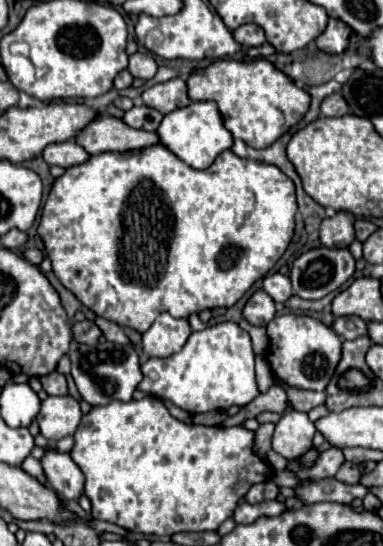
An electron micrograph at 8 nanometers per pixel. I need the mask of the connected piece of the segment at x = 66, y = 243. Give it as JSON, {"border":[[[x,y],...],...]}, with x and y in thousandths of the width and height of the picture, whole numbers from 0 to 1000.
{"border":[[[402,264],[381,267],[371,275],[339,275],[339,278],[266,278],[251,286],[235,286],[225,297],[172,308],[172,315],[146,326],[125,366],[110,381],[110,399],[99,410],[99,432],[115,443],[120,465],[136,480],[136,495],[146,509],[251,579],[277,582],[319,601],[345,601],[366,612],[376,612],[402,582],[423,571],[439,571],[454,582],[491,582],[496,575],[517,575],[543,564],[569,560],[611,560],[637,535],[684,509],[742,465],[752,454],[762,429],[768,429],[768,392],[773,392],[773,359],[768,359],[768,333],[721,304],[663,297],[653,289],[621,289],[606,275],[585,275],[554,304],[533,311],[496,308],[470,289],[460,289],[433,267]]]}

